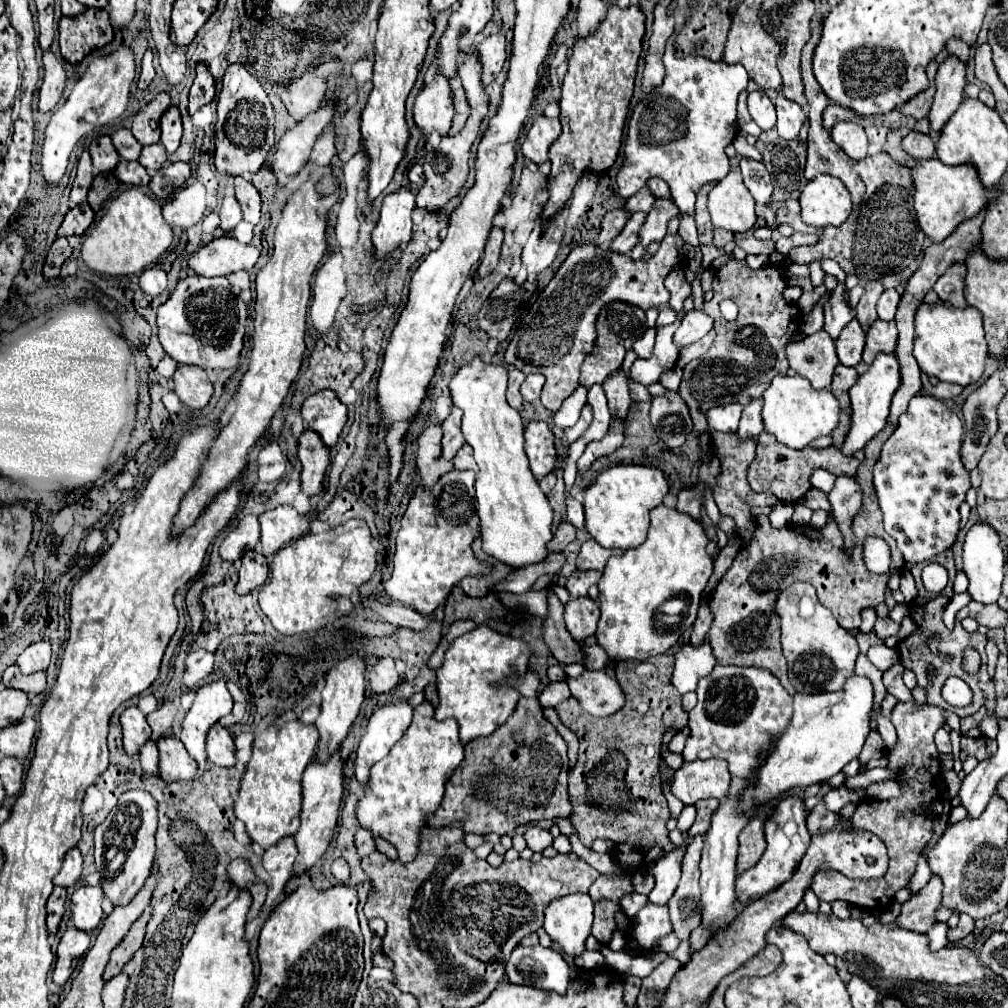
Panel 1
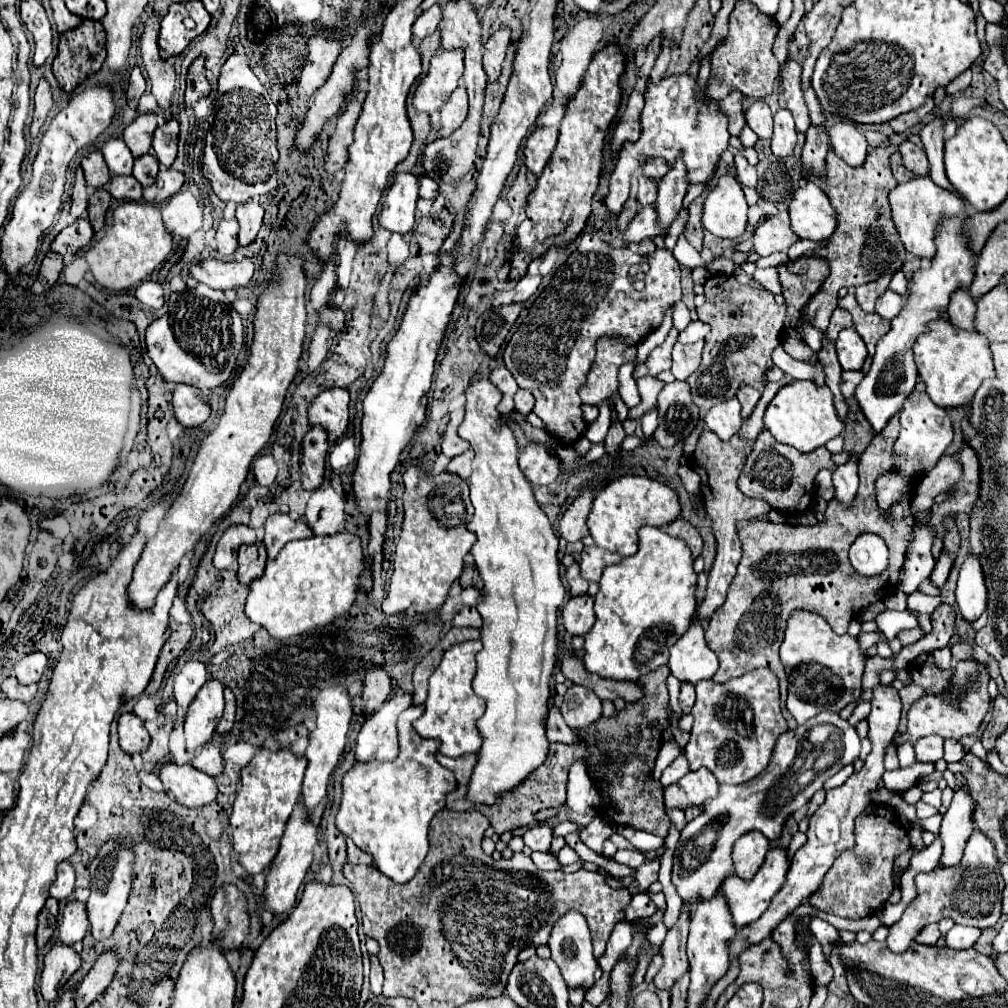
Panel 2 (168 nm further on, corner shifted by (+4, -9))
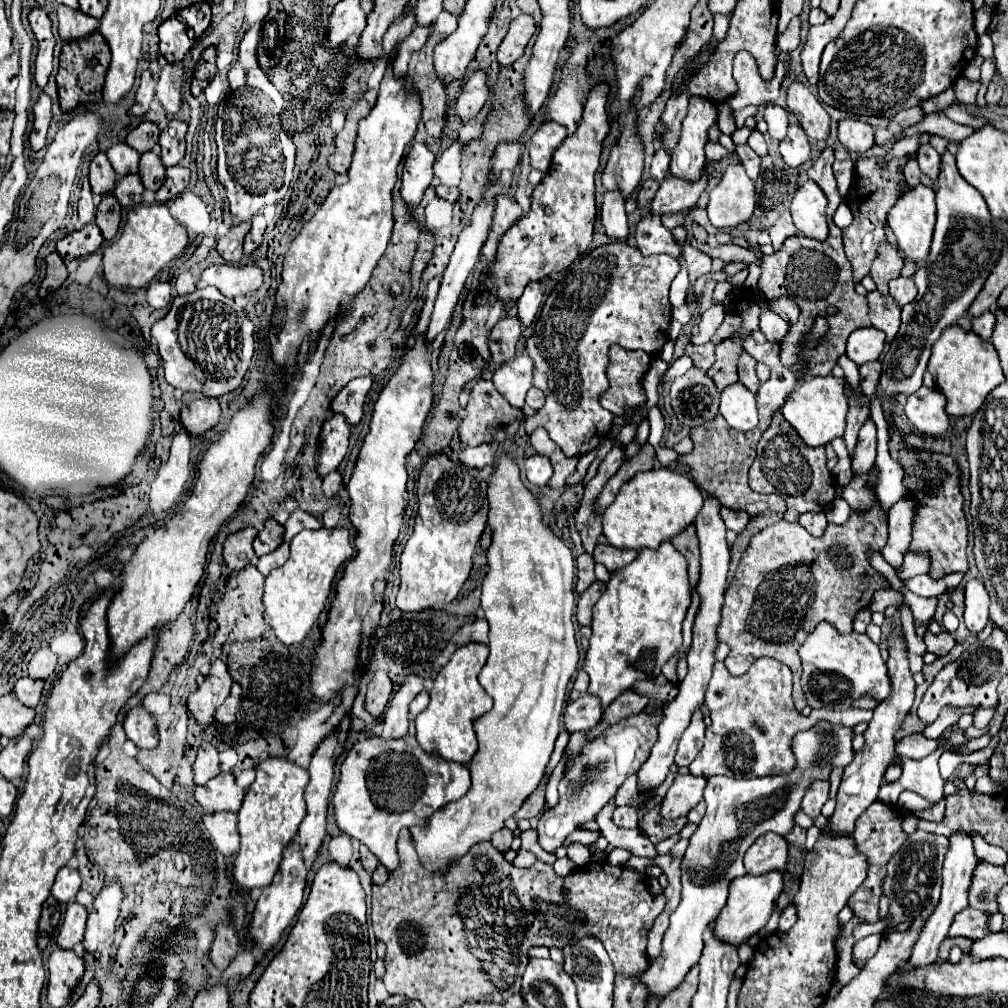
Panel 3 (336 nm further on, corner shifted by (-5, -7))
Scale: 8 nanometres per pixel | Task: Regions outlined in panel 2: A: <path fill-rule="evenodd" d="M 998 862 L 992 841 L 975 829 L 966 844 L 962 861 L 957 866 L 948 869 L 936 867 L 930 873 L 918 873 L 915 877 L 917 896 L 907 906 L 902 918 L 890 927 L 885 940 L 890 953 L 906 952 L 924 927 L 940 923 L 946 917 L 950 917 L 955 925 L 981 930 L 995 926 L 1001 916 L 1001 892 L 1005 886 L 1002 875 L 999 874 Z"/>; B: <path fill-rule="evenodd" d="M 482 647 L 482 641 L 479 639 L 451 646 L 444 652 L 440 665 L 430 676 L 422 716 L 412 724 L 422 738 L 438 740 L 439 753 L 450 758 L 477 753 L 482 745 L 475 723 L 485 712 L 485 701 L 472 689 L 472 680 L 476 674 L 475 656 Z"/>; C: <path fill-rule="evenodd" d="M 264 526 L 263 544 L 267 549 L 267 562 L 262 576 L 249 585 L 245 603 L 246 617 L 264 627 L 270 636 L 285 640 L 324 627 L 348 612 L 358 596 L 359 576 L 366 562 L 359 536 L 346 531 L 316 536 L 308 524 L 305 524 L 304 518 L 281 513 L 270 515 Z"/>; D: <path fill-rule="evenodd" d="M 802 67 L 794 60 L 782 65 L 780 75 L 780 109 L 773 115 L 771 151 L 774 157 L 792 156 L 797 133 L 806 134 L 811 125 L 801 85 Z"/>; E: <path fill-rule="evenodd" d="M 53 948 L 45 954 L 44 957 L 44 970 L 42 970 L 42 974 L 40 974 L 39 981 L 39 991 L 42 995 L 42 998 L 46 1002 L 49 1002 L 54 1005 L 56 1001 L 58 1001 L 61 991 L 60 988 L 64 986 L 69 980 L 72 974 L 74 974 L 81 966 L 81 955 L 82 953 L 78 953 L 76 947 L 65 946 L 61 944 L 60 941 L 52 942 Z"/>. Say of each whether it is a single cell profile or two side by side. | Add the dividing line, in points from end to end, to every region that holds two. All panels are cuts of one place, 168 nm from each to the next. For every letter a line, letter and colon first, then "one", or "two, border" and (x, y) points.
A: one
B: one
C: two, border (312, 535), (288, 541), (272, 560), (267, 561)
D: two, border (780, 109), (785, 108), (790, 112), (797, 132)
E: one

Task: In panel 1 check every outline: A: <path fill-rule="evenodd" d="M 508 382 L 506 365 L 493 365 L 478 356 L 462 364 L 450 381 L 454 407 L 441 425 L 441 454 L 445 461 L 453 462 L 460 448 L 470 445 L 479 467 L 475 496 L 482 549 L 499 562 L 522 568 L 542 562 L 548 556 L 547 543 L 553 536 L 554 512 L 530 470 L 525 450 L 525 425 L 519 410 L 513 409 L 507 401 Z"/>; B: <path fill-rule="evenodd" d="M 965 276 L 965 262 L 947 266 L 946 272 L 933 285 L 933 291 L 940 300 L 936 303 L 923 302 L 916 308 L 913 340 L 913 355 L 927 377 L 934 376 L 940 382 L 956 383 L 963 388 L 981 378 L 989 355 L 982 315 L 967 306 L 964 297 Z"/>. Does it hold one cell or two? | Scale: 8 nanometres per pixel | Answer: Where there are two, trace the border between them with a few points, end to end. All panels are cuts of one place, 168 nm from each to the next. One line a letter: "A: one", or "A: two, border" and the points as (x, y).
A: two, border (454, 406), (462, 412), (460, 429), (465, 443)
B: two, border (940, 300), (945, 300), (959, 307), (967, 306)

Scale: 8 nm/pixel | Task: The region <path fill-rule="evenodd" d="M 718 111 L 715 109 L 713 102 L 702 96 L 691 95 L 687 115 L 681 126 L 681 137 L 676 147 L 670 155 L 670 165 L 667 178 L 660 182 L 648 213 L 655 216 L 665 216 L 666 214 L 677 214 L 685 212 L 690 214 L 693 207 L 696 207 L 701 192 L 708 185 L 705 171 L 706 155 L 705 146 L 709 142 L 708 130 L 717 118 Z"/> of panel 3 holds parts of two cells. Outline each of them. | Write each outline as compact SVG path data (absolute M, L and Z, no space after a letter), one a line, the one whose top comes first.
M691 95L681 126L681 137L670 155L668 175L690 182L700 180L707 163L705 146L709 142L708 130L717 113L713 102Z
M705 170L700 180L692 182L668 175L660 182L659 189L648 208L648 213L659 217L678 212L690 214L693 207L696 207L701 192L708 185L707 181Z

